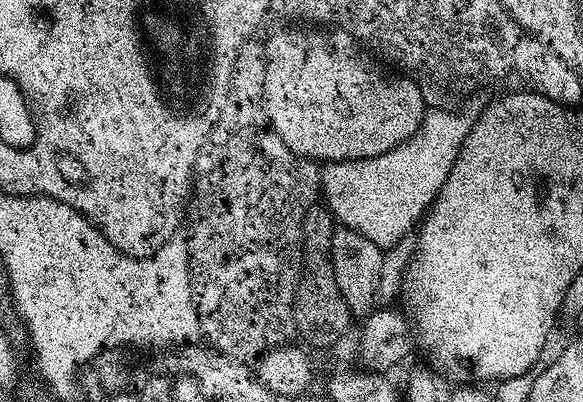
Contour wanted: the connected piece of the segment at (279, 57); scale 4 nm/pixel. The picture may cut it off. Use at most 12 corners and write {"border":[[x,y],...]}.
{"border":[[348,31],[263,43],[261,111],[308,161],[409,141],[421,89]]}

